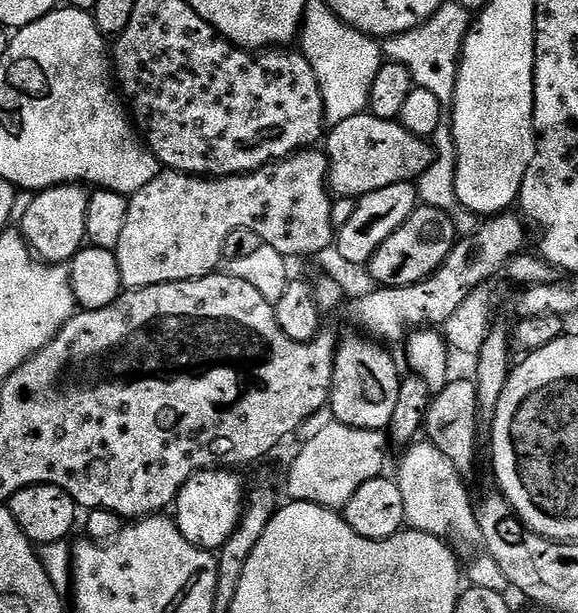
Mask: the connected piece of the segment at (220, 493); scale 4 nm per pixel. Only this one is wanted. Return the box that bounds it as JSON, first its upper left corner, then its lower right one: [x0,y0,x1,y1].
[173,469,245,553]

